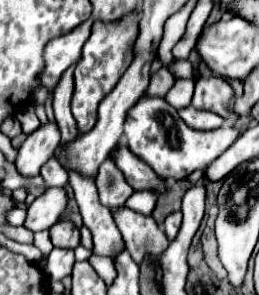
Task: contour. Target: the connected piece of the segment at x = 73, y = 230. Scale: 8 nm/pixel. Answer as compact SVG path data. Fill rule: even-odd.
M61 219L51 229L51 243L61 249L75 249L79 245L79 227L67 219Z

